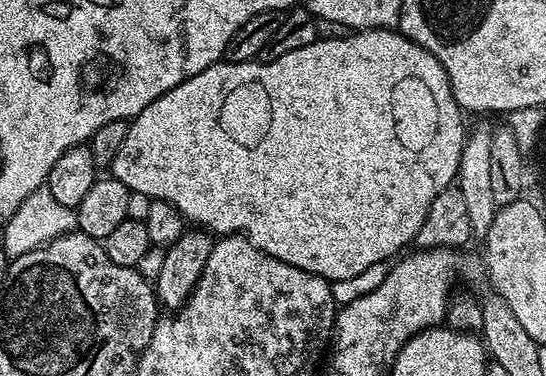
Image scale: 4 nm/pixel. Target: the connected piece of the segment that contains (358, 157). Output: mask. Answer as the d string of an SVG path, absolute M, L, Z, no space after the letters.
M363 29L350 32L348 39L319 39L306 47L289 51L275 61L223 59L200 71L200 75L184 79L180 87L172 87L172 91L148 103L140 115L132 118L128 124L128 135L124 135L124 144L120 151L116 151L112 175L127 185L131 193L148 195L155 201L174 205L191 226L214 235L245 235L257 249L263 249L292 267L300 267L300 271L320 275L329 282L352 279L352 275L360 275L360 271L372 267L372 263L397 258L407 248L405 245L417 238L420 227L424 227L432 199L455 184L460 155L468 136L468 125L462 122L462 117L464 110L456 103L448 75L444 67L440 67L436 55L412 43L412 39L405 37L401 31Z

